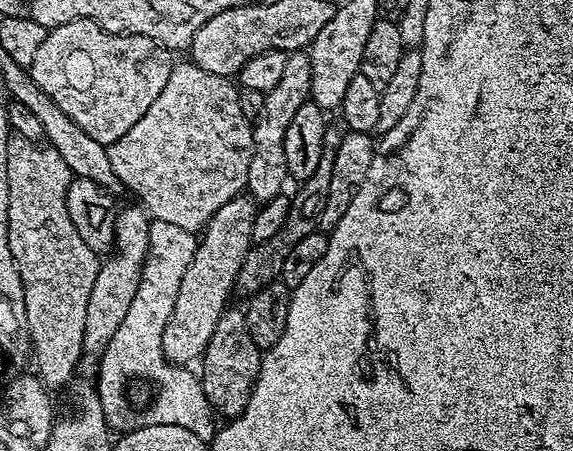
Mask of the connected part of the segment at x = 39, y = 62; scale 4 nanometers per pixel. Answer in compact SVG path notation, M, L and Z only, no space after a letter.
M76 19L47 31L30 67L30 76L64 114L90 138L104 145L112 145L124 136L148 112L176 63L173 51L154 39L143 35L114 35L103 30L94 20Z

